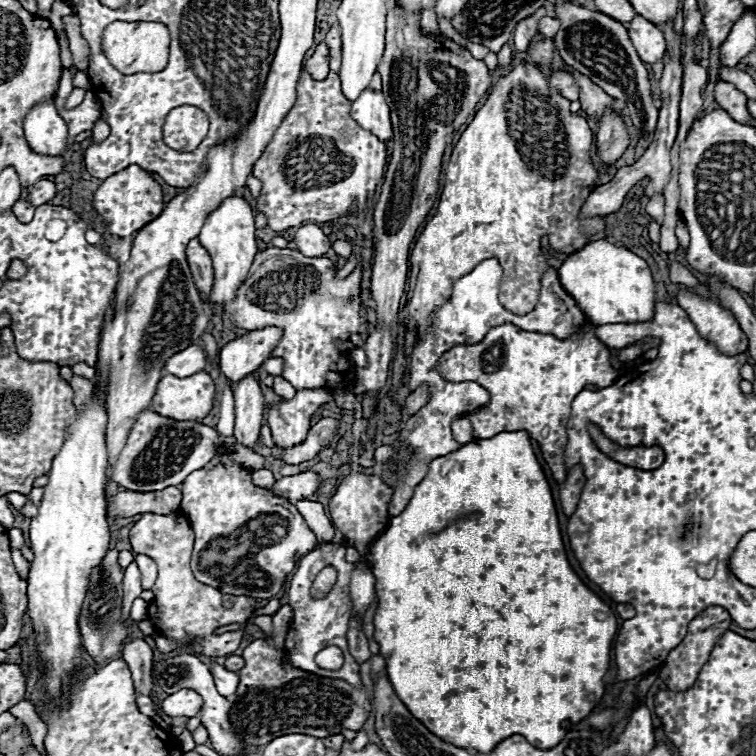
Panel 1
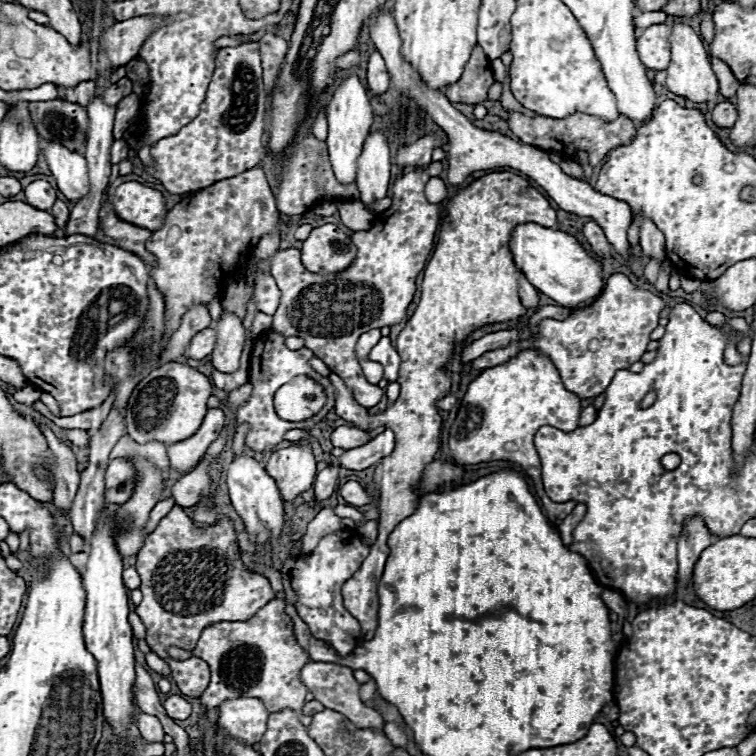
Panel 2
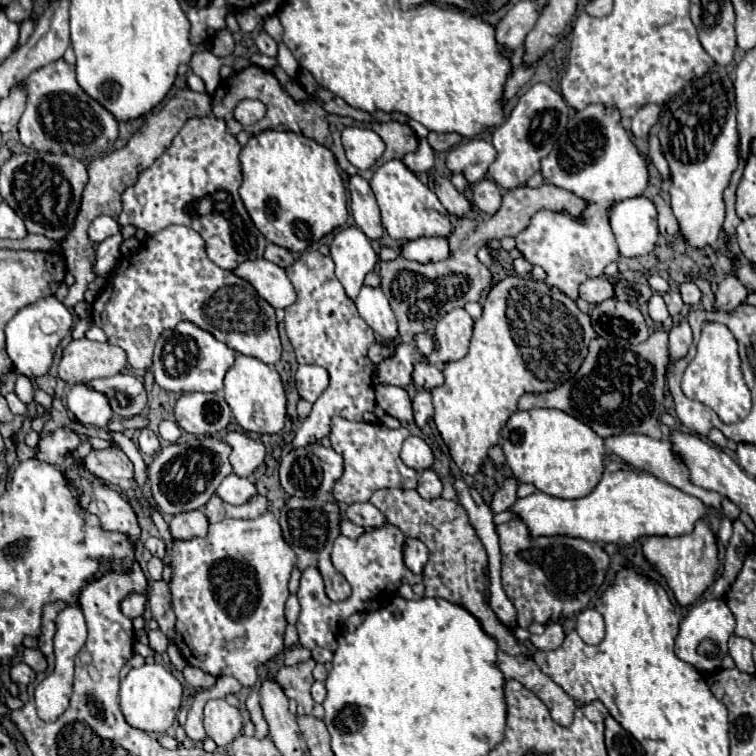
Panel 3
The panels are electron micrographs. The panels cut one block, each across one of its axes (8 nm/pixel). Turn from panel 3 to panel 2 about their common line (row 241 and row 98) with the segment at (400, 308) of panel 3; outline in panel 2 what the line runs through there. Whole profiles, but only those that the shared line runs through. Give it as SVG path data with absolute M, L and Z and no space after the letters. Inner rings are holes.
M474 46L470 60L464 66L464 74L456 84L446 86L446 96L450 102L458 104L480 104L488 100L488 88L494 84L494 74L490 60L486 64L486 54L480 46Z

